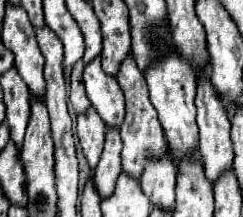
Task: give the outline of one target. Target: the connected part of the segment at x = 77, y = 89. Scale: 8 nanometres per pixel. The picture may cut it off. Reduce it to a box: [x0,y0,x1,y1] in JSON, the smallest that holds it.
[69,60,89,114]

